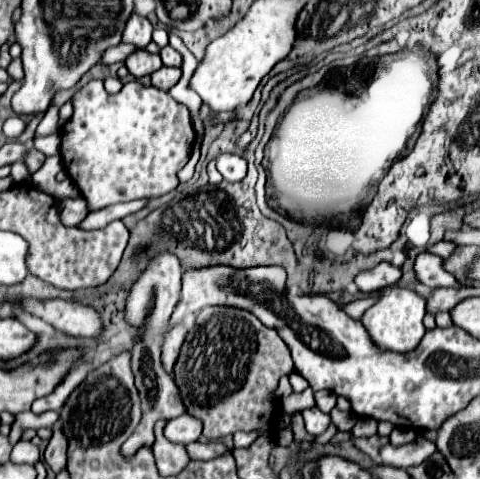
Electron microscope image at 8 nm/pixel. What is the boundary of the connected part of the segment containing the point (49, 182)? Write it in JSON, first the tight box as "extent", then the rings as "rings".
{"extent":[31,155,79,199],"rings":[[[53,155],[53,157],[47,157],[45,163],[41,165],[41,169],[37,169],[33,175],[31,175],[31,181],[37,189],[41,189],[43,193],[47,195],[53,195],[55,199],[57,197],[79,197],[79,189],[77,185],[67,177],[63,183],[59,183],[55,179],[55,175],[63,169],[63,163],[61,163],[61,157],[59,155]]]}

